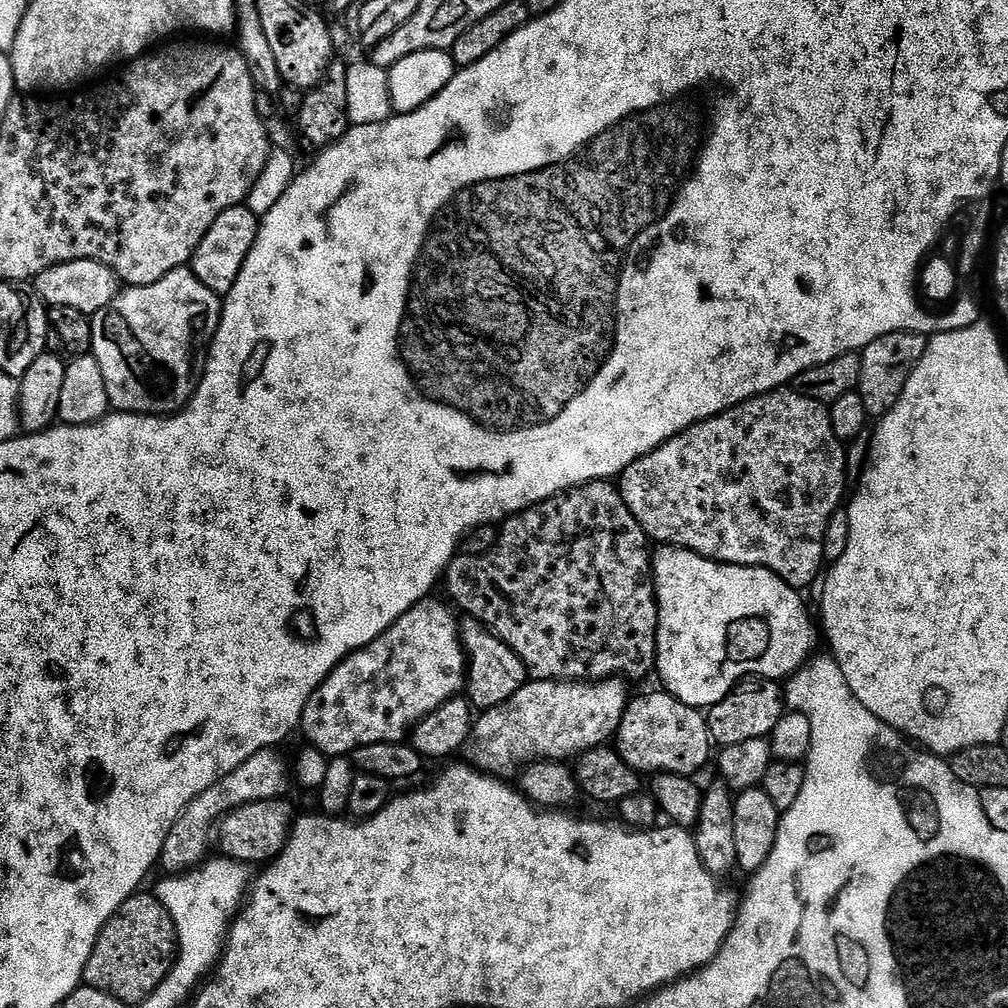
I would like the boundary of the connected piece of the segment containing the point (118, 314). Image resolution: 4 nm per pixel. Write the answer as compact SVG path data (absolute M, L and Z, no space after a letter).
M185 266L166 274L153 284L142 284L121 291L114 303L91 317L91 356L102 366L109 405L117 412L133 412L139 416L171 416L184 411L204 376L208 349L220 325L221 297L208 289Z

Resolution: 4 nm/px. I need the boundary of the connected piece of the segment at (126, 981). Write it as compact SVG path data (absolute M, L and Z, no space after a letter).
M144 895L130 897L106 921L84 967L83 983L87 987L102 990L126 1006L138 1006L164 981L178 951L176 927L170 914L155 895Z

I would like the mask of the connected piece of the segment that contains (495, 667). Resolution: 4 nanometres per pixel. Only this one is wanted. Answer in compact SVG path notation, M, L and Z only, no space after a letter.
M471 618L461 619L458 627L466 657L466 696L473 709L483 710L498 706L506 702L506 698L518 694L518 690L529 683L527 666L489 628Z

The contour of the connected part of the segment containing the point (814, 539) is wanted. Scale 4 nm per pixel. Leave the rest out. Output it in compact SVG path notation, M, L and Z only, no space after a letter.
M795 390L765 392L762 396L755 396L753 400L742 402L722 414L712 416L709 420L703 420L682 430L653 452L635 460L618 477L620 497L624 499L624 504L630 510L630 514L634 514L634 518L642 526L645 536L651 538L657 545L685 548L698 553L699 556L706 557L707 560L716 560L720 564L741 564L751 568L765 568L778 574L778 578L782 578L791 588L804 590L807 584L815 582L816 575L818 575L818 580L825 567L824 535L828 532L828 519L835 514L840 499L842 499L841 504L845 499L844 479L848 476L848 460L844 457L845 445L834 434L828 414L829 409L821 401L806 398Z

